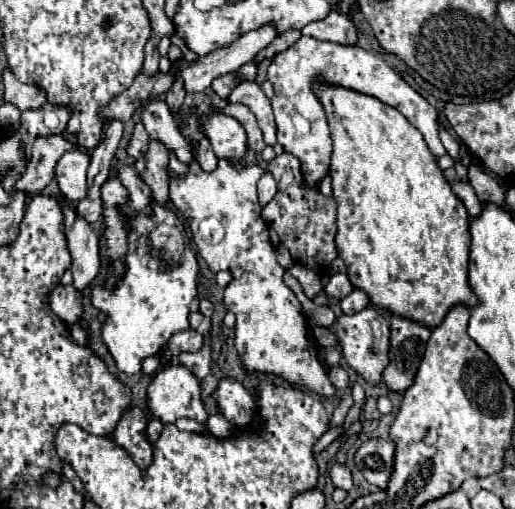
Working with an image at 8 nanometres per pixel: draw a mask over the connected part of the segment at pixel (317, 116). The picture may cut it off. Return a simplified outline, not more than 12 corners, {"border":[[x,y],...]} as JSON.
{"border":[[301,36],[267,80],[277,140],[309,186],[329,172],[311,80],[375,96],[445,154],[437,110],[359,46]]}

